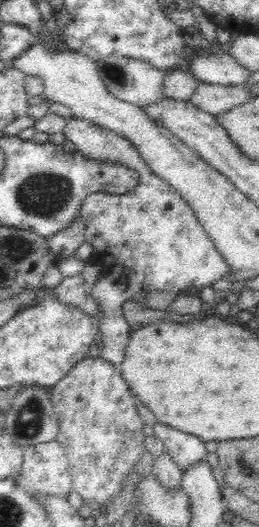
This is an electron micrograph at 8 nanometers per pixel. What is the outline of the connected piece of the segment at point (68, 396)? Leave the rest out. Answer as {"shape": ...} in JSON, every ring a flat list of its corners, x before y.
{"shape":[[88,355,50,388,59,422,56,440,67,456,71,488,82,500,95,500,103,509,122,490,124,479,135,472,135,464,146,450,143,422,126,387,113,363]]}

